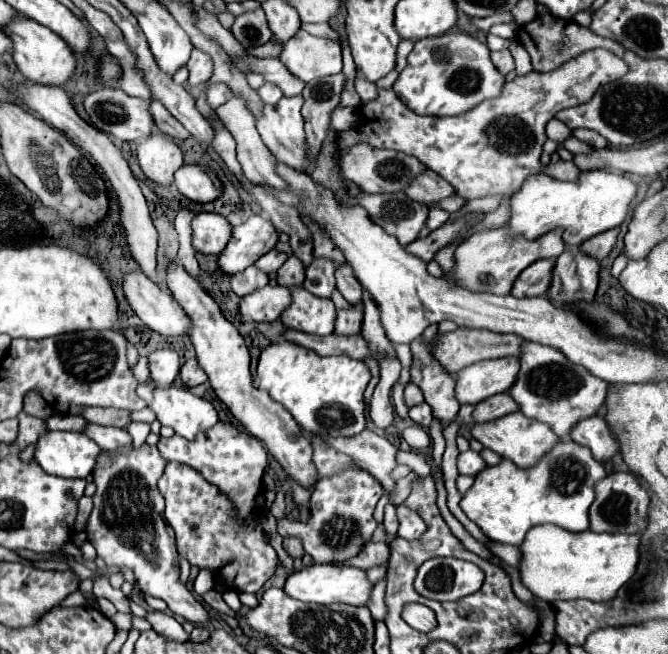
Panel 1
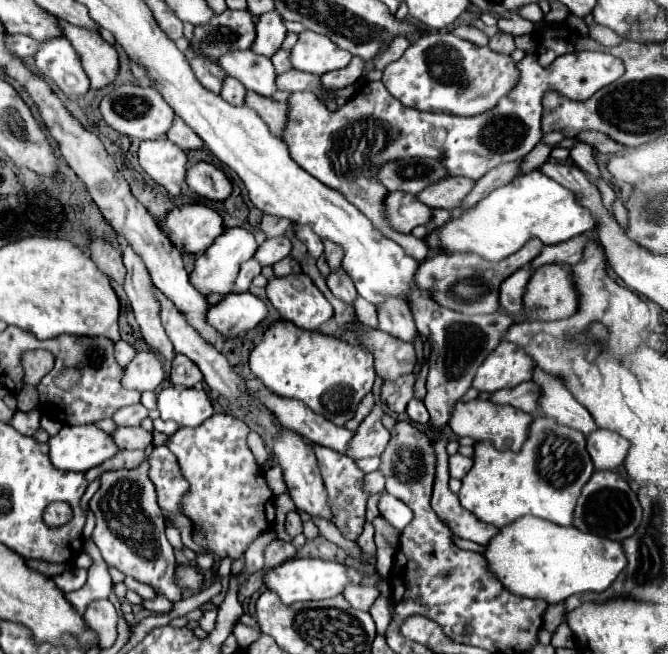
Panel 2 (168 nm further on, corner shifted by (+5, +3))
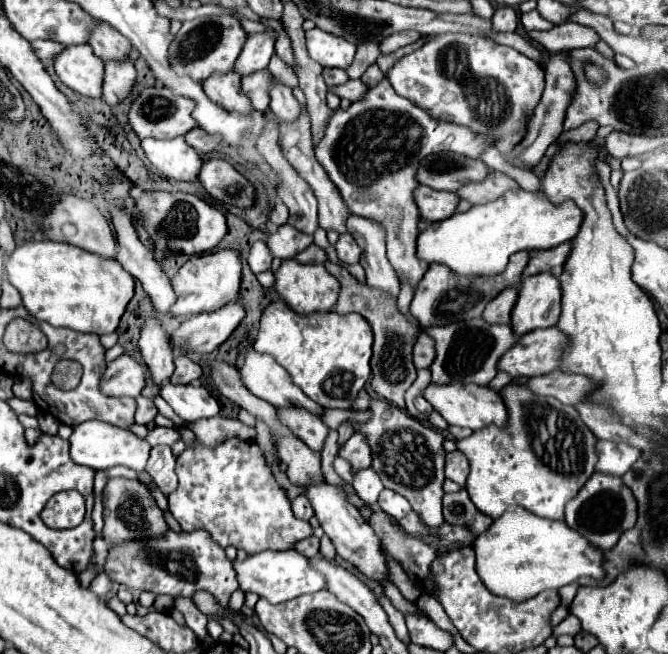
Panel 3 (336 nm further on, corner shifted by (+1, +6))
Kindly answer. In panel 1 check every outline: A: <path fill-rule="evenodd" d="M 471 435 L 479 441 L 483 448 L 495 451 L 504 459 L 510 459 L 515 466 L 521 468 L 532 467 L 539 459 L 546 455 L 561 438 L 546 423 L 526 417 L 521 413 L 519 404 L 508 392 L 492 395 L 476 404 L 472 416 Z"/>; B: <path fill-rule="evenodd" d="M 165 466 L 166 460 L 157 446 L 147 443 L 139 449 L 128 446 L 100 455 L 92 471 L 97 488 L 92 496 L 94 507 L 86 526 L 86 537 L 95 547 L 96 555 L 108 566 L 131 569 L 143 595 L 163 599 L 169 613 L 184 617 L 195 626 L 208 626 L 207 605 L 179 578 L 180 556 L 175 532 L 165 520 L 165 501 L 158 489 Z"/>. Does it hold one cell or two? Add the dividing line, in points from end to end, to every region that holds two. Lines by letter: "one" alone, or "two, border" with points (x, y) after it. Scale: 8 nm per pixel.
A: two, border (519, 410), (504, 414), (493, 420), (475, 423)
B: one

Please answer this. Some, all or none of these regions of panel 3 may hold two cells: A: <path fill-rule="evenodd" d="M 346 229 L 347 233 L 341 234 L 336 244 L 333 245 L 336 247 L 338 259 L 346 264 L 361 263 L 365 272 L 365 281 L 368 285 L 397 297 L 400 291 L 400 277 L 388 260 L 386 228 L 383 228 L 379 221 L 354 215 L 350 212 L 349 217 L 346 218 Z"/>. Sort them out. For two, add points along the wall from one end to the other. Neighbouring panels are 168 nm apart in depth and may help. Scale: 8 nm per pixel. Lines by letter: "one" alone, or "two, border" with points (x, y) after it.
A: two, border (347, 233), (355, 240), (359, 247), (359, 261)

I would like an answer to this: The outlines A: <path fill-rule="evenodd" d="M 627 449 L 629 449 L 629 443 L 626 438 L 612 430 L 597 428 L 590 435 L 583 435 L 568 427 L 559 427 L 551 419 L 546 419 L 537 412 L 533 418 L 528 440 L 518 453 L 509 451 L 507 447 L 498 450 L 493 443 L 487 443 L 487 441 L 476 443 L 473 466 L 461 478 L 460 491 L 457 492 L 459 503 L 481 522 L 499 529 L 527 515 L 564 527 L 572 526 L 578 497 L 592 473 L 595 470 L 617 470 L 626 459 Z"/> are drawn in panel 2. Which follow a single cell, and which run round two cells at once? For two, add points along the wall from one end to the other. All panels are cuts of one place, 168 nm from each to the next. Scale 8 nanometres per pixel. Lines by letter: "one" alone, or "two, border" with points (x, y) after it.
A: two, border (585, 435), (585, 449), (595, 469)

